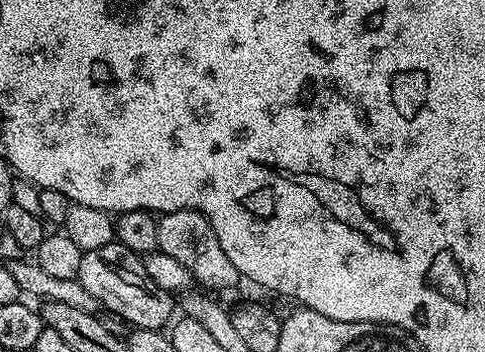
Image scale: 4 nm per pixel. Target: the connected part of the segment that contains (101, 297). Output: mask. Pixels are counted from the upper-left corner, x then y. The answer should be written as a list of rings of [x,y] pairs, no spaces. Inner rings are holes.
[[[118,243],[98,247],[98,251],[84,254],[78,280],[87,293],[94,295],[97,306],[104,308],[105,305],[108,308],[107,312],[123,321],[125,326],[163,330],[173,320],[173,294],[158,287],[158,283],[150,279],[141,254],[130,251]]]

